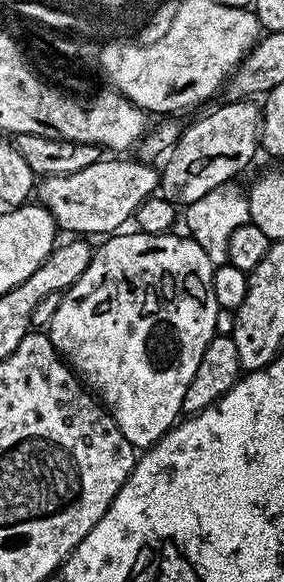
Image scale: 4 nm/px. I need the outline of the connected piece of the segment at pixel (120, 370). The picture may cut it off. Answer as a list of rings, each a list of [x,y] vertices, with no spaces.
[[[138,229],[133,233],[134,235],[114,234],[102,242],[105,244],[101,248],[98,246],[94,250],[93,260],[87,265],[87,269],[63,292],[59,307],[48,323],[47,334],[58,355],[92,388],[96,398],[112,415],[119,425],[121,435],[127,437],[127,441],[131,441],[134,449],[148,449],[169,432],[169,428],[178,422],[179,416],[182,414],[183,393],[187,393],[187,385],[191,385],[191,377],[195,377],[195,369],[199,369],[199,357],[203,357],[203,349],[207,349],[207,345],[215,334],[215,317],[218,305],[215,301],[215,289],[213,288],[213,268],[215,265],[207,257],[207,253],[203,253],[201,246],[189,238],[188,234],[149,234]]]

